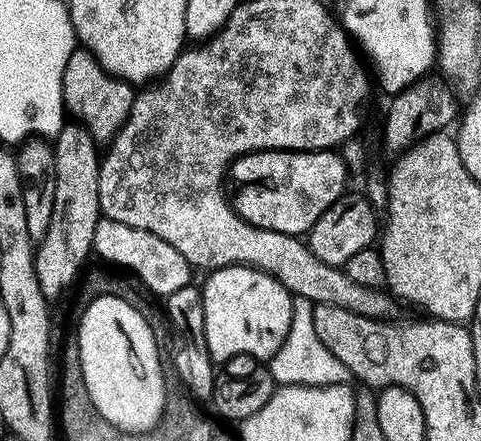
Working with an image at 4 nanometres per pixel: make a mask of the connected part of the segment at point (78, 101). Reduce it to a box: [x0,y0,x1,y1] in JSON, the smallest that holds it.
[63,47,136,143]

